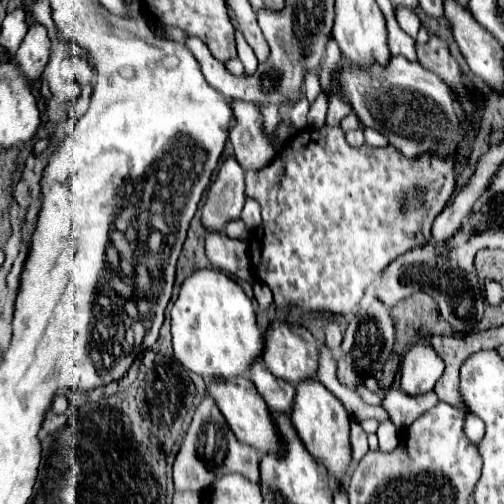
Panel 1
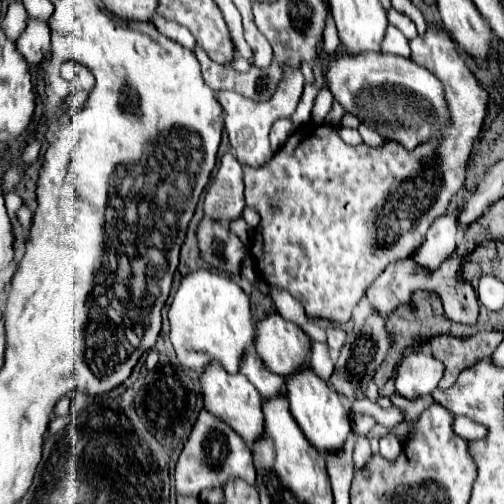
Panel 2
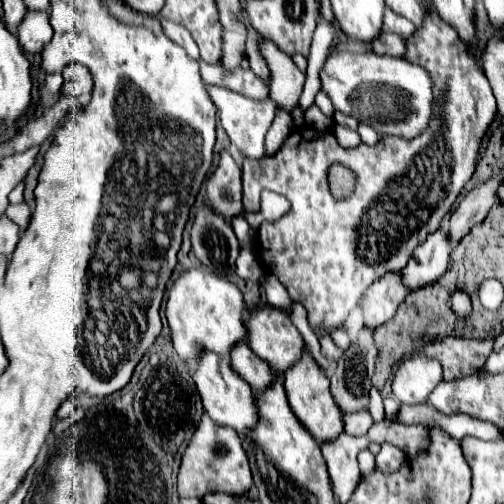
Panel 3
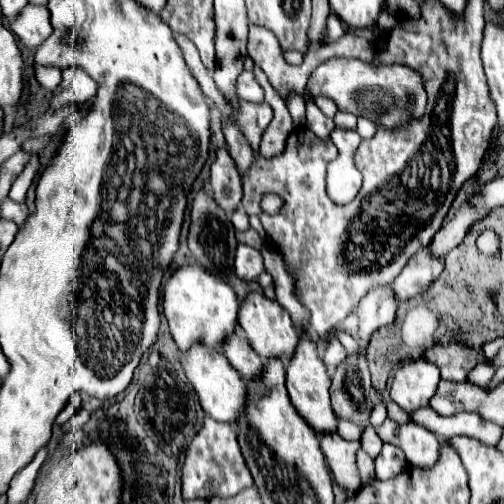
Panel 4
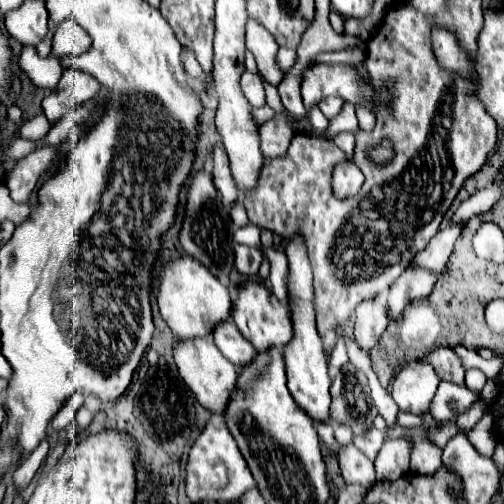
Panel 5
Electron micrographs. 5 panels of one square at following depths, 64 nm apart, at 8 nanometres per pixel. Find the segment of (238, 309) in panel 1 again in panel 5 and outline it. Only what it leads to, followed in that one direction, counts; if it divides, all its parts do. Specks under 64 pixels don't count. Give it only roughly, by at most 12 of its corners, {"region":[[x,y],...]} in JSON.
{"region":[[176,256],[156,304],[178,340],[206,338],[232,296],[204,264]]}

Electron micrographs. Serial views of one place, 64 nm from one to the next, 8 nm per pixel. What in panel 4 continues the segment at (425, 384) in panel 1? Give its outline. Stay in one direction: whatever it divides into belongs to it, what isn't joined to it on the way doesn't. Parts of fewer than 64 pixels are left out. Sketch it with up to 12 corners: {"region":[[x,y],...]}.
{"region":[[424,358],[406,362],[390,396],[412,414],[436,394],[440,372]]}

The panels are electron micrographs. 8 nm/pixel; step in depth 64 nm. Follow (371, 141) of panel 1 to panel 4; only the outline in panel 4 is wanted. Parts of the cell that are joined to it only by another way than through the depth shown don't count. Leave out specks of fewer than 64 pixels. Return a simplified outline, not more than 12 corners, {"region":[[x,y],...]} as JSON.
{"region":[[368,118],[357,119],[356,130],[362,138],[372,138],[376,125]]}

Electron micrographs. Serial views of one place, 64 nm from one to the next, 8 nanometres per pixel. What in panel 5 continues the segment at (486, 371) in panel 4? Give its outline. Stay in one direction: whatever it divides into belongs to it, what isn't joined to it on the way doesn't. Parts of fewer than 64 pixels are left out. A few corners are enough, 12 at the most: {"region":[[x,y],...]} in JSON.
{"region":[[480,370],[466,372],[466,386],[480,394],[486,376]]}

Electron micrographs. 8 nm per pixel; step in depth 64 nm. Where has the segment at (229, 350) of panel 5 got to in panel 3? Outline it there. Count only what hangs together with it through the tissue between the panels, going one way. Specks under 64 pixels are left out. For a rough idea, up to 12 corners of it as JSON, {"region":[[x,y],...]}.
{"region":[[246,340],[232,348],[232,368],[258,392],[272,382],[268,362]]}

